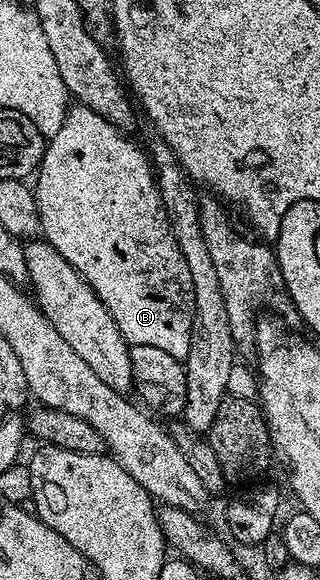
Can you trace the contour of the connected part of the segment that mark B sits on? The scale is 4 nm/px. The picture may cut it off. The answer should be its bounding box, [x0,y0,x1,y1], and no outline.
[32,103,196,362]

